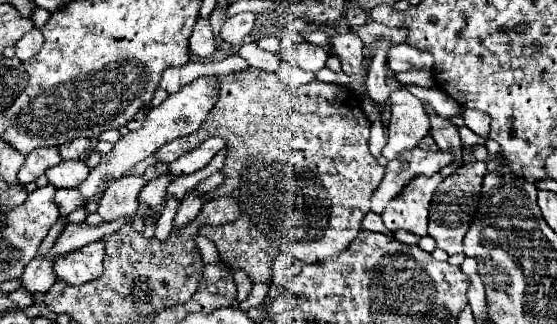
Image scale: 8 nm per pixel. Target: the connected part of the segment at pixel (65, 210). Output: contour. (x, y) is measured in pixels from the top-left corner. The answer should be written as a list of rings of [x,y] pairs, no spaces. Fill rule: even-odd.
[[[56,190],[54,204],[58,206],[58,212],[62,216],[66,216],[82,206],[82,196],[78,190]]]

